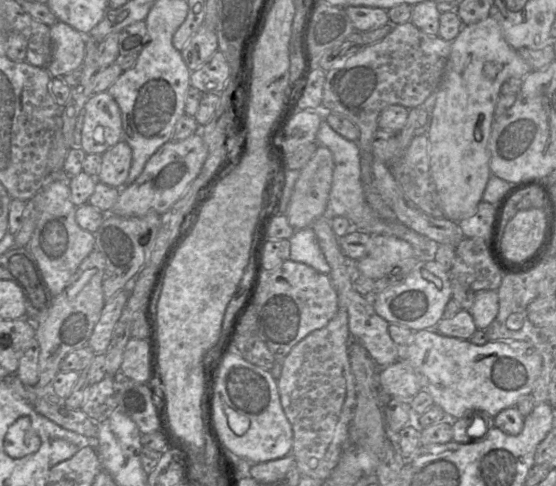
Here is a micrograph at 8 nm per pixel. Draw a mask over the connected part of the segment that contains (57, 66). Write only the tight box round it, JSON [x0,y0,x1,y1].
[46,21,86,78]

